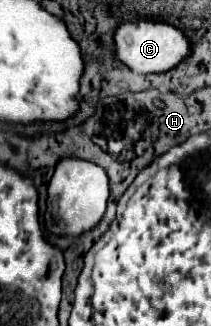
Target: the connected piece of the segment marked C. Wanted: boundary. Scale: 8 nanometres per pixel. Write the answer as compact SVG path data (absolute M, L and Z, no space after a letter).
M140 20L140 22L124 22L116 34L116 54L118 58L136 72L166 72L170 68L174 68L176 64L180 64L188 54L190 54L190 44L186 40L186 36L170 26L170 24L160 24L160 22L148 22L148 20Z

